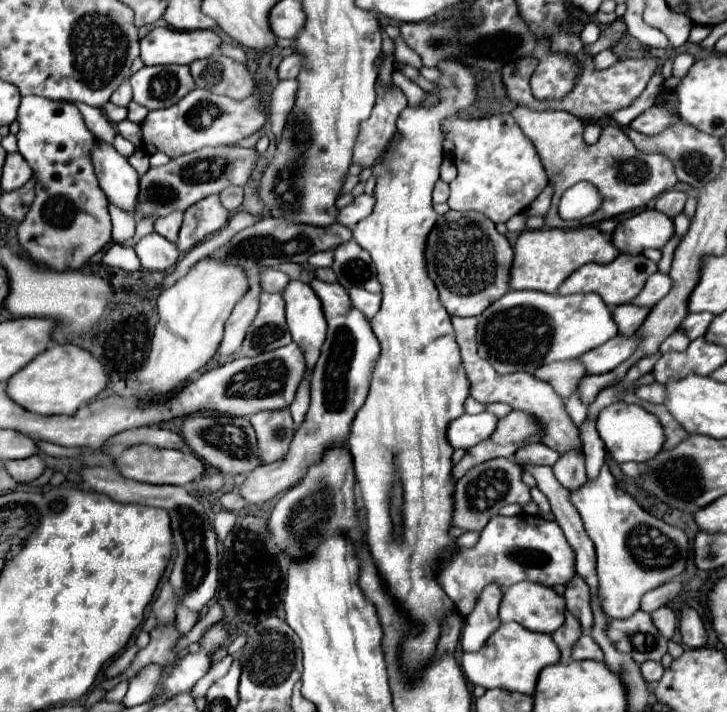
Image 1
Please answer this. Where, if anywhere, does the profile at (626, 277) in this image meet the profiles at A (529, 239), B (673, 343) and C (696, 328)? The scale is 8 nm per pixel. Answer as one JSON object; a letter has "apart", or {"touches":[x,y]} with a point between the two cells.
{"A":{"touches":[586,264]},"B":"apart","C":"apart"}

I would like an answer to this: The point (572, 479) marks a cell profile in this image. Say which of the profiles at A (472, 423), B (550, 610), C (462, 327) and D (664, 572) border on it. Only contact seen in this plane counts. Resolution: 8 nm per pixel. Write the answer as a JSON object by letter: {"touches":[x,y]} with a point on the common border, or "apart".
{"A":"apart","B":"apart","C":{"touches":[571,450]},"D":{"touches":[579,488]}}

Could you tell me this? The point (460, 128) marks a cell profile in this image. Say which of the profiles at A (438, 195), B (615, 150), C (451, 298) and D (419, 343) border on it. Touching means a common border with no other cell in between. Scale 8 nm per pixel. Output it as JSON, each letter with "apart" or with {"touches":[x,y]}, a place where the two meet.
{"A":{"touches":[449,193]},"B":{"touches":[532,143]},"C":{"touches":[477,212]},"D":{"touches":[442,121]}}

